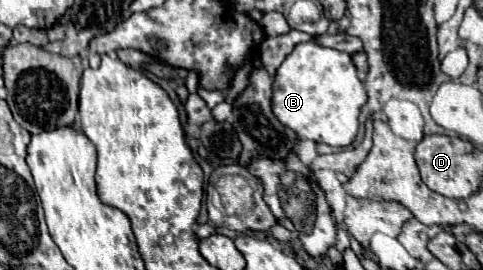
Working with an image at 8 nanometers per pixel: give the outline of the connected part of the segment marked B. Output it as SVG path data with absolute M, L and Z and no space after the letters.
M305 42L297 44L295 50L283 60L283 64L277 68L273 78L273 96L271 96L271 108L277 120L295 130L297 138L301 140L313 140L313 142L325 142L329 146L347 146L353 142L357 134L357 116L359 108L367 102L367 94L363 88L363 82L357 78L357 70L351 62L351 56L339 50L323 48L317 42Z

